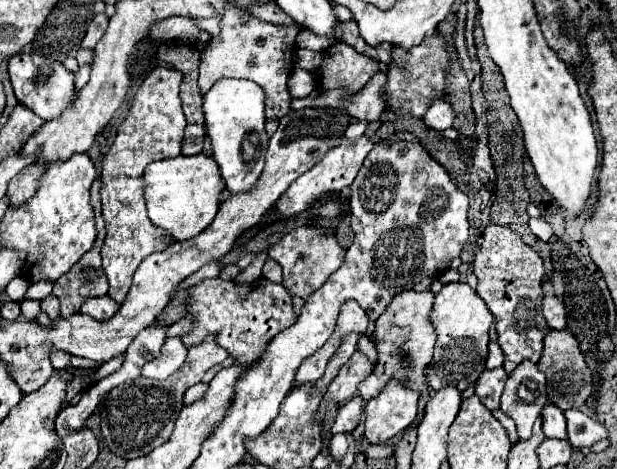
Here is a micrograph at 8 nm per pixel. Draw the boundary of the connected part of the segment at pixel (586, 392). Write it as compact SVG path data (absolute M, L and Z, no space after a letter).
M550 330L544 338L544 352L538 362L538 368L546 374L548 400L560 410L580 408L586 398L592 394L592 372L586 366L586 360L578 348L576 338L568 330Z

